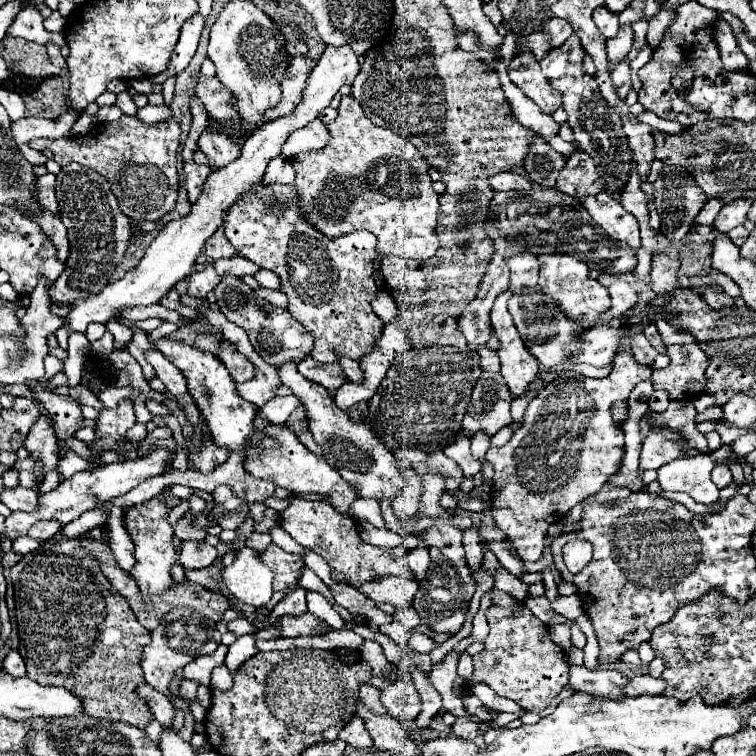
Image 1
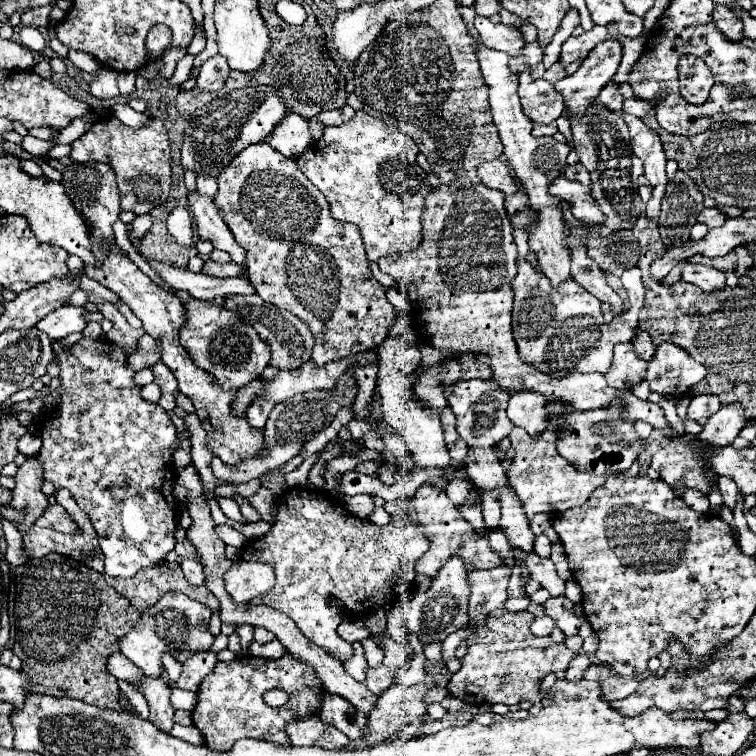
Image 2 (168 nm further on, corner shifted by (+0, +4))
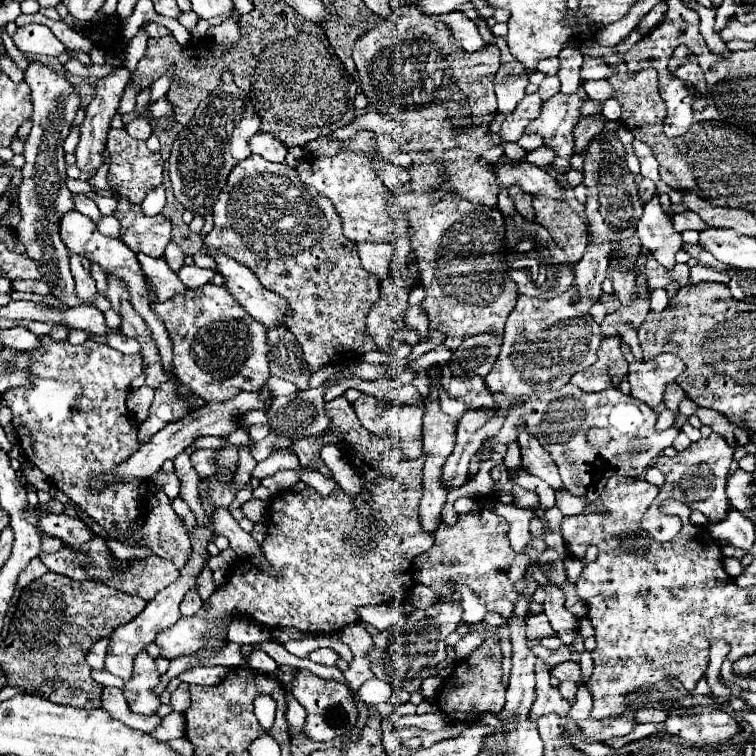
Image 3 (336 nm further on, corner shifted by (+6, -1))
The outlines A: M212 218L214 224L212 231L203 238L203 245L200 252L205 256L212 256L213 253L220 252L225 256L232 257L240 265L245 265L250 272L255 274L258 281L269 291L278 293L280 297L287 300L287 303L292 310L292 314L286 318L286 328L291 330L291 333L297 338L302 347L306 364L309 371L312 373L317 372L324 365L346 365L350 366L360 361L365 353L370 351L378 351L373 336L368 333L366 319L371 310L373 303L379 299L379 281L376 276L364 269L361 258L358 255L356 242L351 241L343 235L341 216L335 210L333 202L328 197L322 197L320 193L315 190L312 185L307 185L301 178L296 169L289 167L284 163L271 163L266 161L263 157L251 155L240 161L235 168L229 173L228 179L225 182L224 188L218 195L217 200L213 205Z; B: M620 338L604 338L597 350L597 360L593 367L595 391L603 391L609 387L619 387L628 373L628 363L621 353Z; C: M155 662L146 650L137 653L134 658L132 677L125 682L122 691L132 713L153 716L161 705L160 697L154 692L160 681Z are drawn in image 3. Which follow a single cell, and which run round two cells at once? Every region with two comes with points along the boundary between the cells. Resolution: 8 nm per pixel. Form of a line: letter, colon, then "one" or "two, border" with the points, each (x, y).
A: one
B: one
C: one

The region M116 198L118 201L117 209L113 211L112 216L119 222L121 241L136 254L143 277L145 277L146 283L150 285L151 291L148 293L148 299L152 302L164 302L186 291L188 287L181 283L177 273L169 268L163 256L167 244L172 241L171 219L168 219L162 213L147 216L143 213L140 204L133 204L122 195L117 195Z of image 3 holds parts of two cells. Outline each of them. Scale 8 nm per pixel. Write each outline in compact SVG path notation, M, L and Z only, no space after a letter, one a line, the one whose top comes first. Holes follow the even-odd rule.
M117 195L117 209L113 217L120 226L120 239L133 253L143 253L151 257L164 257L163 252L172 241L172 221L162 213L147 216L140 204Z
M136 253L136 257L143 277L150 285L150 301L164 302L188 289L181 283L177 273L169 268L164 257L155 258L143 253Z

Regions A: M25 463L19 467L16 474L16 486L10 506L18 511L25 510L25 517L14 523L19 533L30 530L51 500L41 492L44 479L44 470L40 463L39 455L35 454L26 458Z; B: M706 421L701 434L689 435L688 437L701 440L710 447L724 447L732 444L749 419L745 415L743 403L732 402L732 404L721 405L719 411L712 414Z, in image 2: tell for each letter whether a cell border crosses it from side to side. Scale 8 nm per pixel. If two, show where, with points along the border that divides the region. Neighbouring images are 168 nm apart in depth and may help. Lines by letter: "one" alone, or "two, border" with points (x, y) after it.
A: one
B: one

